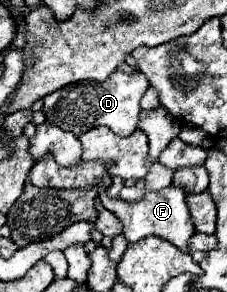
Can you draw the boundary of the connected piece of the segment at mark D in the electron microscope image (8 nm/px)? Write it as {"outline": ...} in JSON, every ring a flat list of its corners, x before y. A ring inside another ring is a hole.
{"outline":[[116,69,104,83,72,83,64,89,58,89,56,93,44,97,44,115,48,123,58,125,64,131,74,133,76,137,82,135,88,129,106,125,116,135,130,135,138,127,138,115,140,115,140,99,148,89,148,81,142,73,128,75,120,69]]}

